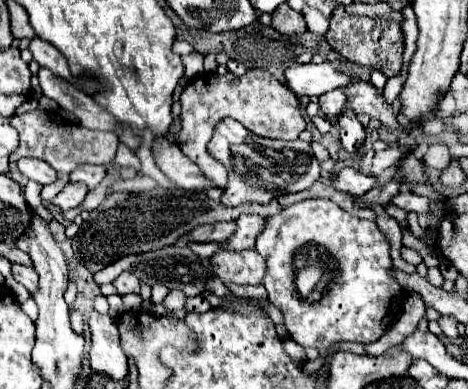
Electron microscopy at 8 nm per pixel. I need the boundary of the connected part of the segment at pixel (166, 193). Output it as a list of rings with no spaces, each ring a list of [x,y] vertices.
[[[316,182],[312,188],[296,192],[296,194],[282,194],[270,200],[268,204],[258,202],[246,202],[240,206],[224,206],[206,196],[206,192],[196,190],[166,190],[166,188],[154,188],[148,192],[116,192],[110,194],[96,210],[90,212],[90,218],[80,224],[78,234],[72,238],[74,256],[92,272],[100,272],[108,264],[116,262],[118,258],[126,254],[138,254],[146,250],[158,250],[170,244],[176,244],[184,234],[188,234],[192,228],[200,224],[214,224],[214,222],[234,222],[242,214],[258,214],[258,216],[270,216],[276,214],[282,206],[306,200],[306,198],[330,198],[338,206],[342,206],[348,214],[358,218],[376,220],[374,208],[360,208],[354,198],[346,192],[338,192],[332,186],[324,186],[322,182]]]

